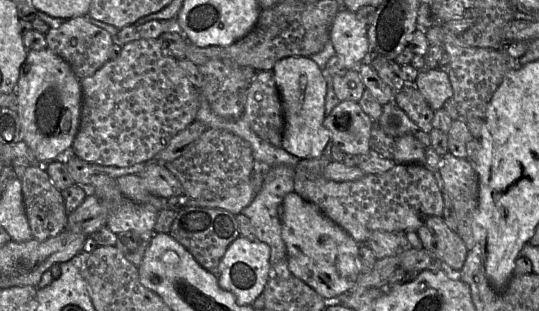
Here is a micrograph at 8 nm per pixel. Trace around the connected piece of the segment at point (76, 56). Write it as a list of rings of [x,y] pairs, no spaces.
[[[85,17],[68,19],[59,27],[50,28],[45,36],[47,48],[64,59],[79,80],[92,76],[110,60],[110,49],[114,44],[106,30],[92,24]]]

